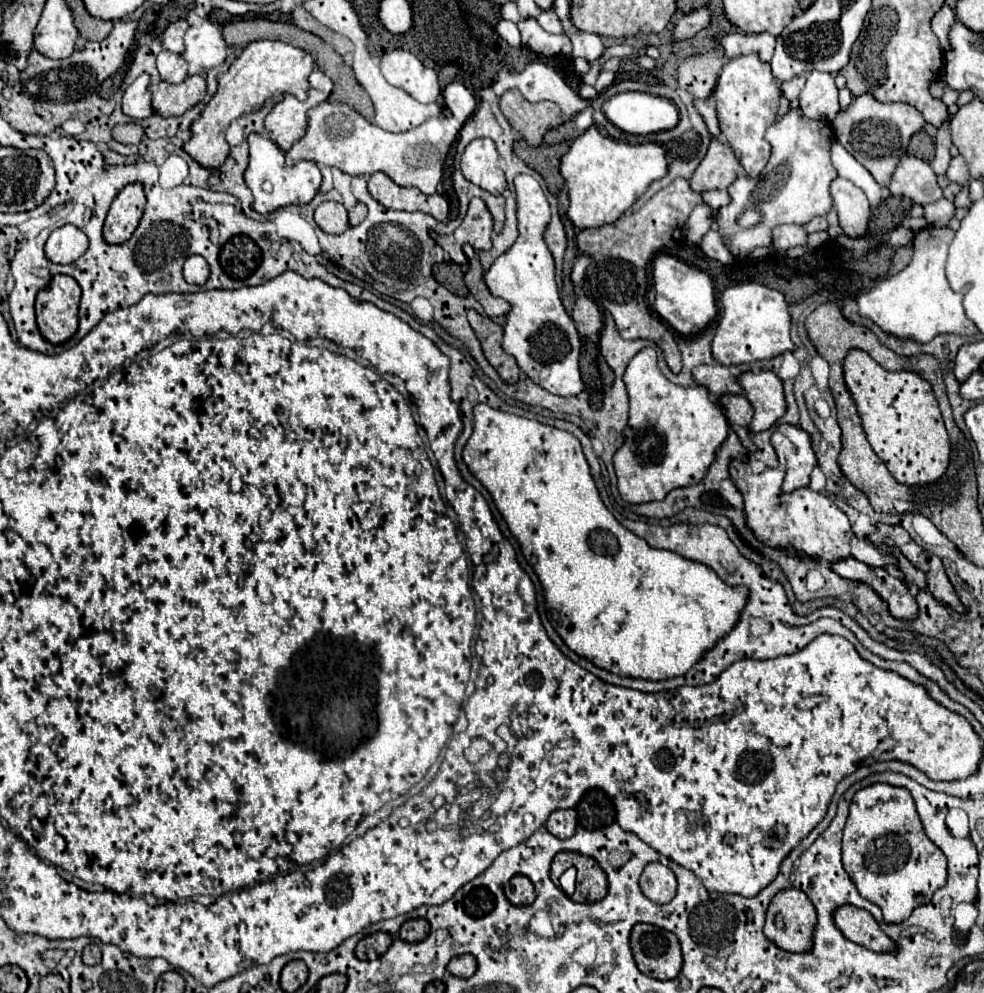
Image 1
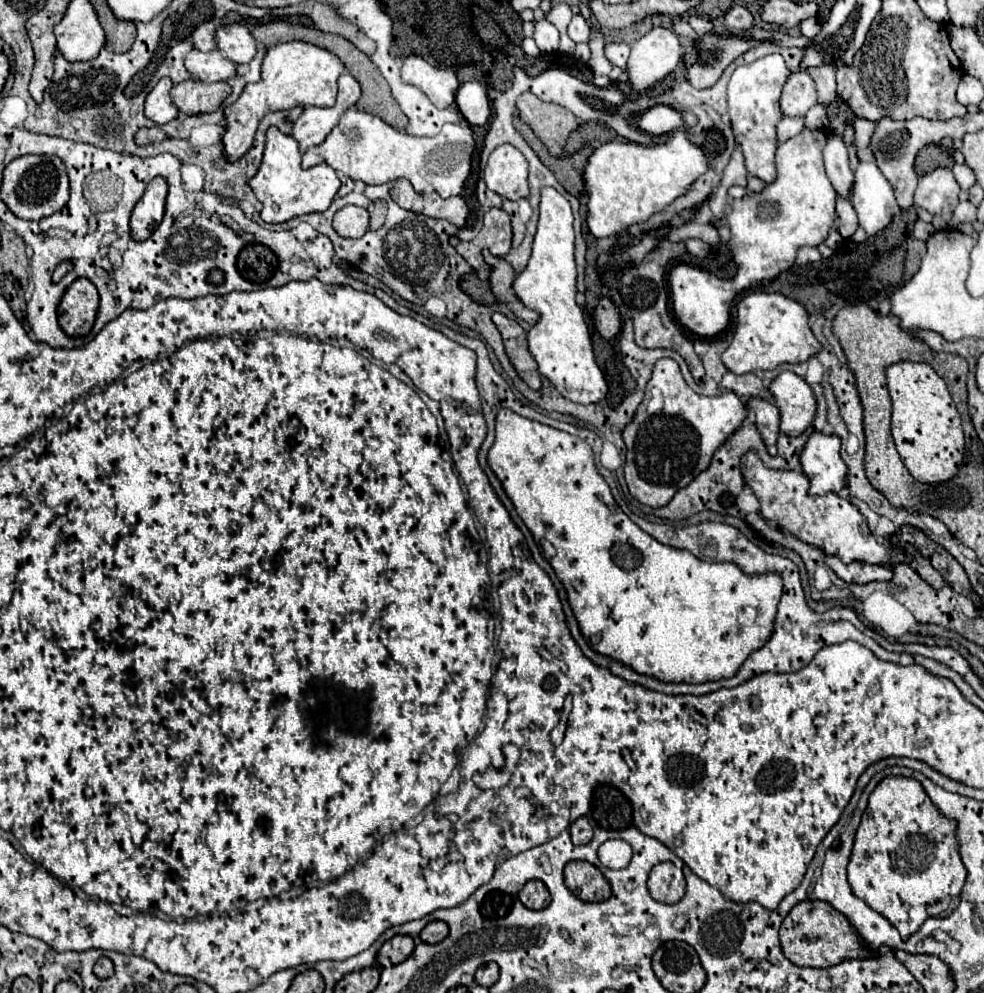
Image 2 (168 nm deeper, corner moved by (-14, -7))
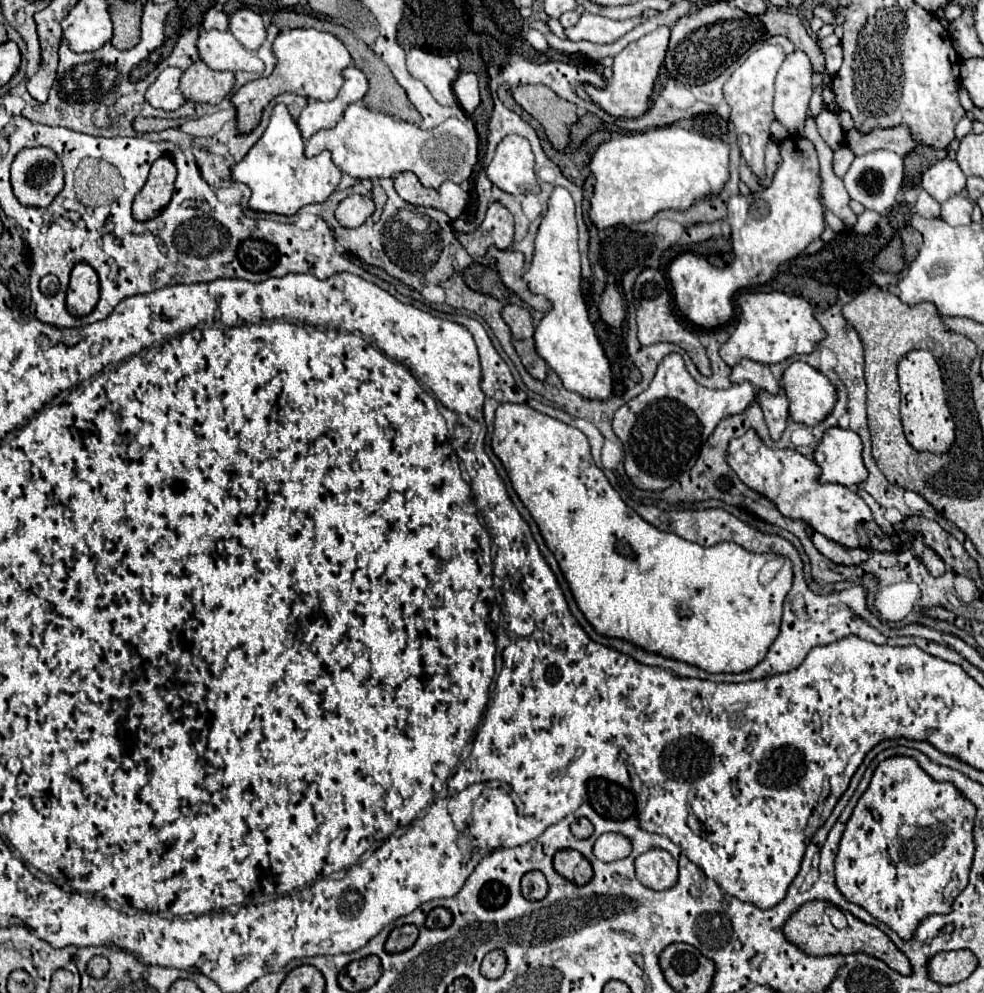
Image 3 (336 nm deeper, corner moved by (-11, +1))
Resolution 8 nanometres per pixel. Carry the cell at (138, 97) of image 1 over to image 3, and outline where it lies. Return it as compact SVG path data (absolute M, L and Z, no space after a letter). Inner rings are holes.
M168 67L164 69L158 79L148 87L146 91L146 101L152 105L152 107L158 107L158 109L164 109L164 111L174 111L178 109L180 105L184 105L184 95L180 93L178 89L178 81L182 77L182 69L178 67Z

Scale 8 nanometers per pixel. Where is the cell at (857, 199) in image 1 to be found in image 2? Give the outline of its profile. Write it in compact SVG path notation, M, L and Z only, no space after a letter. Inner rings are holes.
M839 135L829 137L829 141L827 141L825 149L823 149L823 157L825 157L827 177L833 183L837 195L843 197L845 201L851 201L851 195L853 195L853 171L849 167L847 147L843 145Z

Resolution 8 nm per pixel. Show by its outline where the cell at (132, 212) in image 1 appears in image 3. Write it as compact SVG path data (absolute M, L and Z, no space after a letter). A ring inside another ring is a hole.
M160 157L152 163L150 175L142 191L136 195L132 213L136 221L148 221L156 217L172 199L174 193L174 179L176 179L176 165L170 157Z

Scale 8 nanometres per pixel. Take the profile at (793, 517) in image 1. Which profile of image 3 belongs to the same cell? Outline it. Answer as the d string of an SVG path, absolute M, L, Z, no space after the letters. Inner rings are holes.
M750 429L746 435L730 439L726 461L744 485L768 497L782 515L790 519L802 519L818 533L832 541L840 541L840 545L846 547L860 547L866 551L894 551L892 541L876 525L864 499L844 485L820 483L820 467L802 453L794 449L770 449L762 443L758 433Z

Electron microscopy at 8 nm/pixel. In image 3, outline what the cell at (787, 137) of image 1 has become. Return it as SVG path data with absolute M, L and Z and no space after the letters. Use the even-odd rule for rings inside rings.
M788 137L782 143L780 155L782 163L778 165L772 185L766 191L736 195L728 201L734 261L719 268L710 265L704 257L684 253L674 259L668 269L679 311L700 327L724 325L734 313L734 301L730 299L738 289L768 283L776 274L780 263L800 255L824 231L824 209L818 201L820 167L812 141L806 137Z

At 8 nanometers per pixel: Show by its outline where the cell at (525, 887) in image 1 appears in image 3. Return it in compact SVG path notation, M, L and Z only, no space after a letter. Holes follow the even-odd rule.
M530 871L522 877L522 895L530 901L540 901L548 893L548 881L540 871Z

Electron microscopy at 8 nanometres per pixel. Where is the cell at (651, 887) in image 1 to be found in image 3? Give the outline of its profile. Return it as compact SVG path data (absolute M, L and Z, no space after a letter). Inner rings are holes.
M648 849L636 857L634 867L638 881L654 891L670 889L678 881L678 863L664 849Z

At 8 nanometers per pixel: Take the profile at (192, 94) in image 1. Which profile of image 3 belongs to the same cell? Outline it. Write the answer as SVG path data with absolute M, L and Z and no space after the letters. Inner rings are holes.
M196 61L180 79L180 91L188 101L220 103L234 87L234 73L214 71L204 61Z

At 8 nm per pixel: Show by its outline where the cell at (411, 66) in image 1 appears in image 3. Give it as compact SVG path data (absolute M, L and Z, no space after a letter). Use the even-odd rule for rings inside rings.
M412 49L406 57L408 71L420 79L440 105L456 103L452 83L458 77L460 63L455 53L434 54L422 49Z

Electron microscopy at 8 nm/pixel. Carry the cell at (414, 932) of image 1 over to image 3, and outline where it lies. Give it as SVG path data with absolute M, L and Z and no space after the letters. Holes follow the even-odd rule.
M438 907L438 909L432 909L426 917L426 927L430 929L442 929L442 927L448 927L452 923L452 913L444 907Z

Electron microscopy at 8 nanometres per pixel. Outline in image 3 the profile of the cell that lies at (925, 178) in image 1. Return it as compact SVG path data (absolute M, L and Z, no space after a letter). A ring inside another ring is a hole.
M942 159L922 175L922 189L926 189L938 203L958 195L966 187L966 175L952 159Z

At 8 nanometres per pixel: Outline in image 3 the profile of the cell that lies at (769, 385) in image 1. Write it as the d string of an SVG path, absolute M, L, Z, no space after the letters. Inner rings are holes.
M796 361L786 369L782 387L790 399L790 417L804 425L814 427L824 421L838 401L832 381L804 361Z

